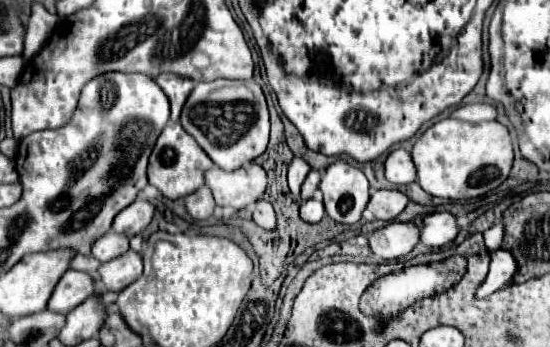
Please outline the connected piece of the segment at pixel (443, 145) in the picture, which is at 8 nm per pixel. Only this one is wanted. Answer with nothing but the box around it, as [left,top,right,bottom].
[410,119,514,201]

